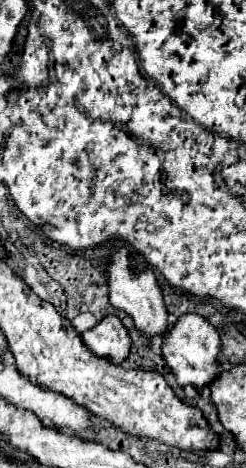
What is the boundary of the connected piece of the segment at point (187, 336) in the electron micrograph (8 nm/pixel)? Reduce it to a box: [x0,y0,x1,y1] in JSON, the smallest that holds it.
[162,313,220,387]

